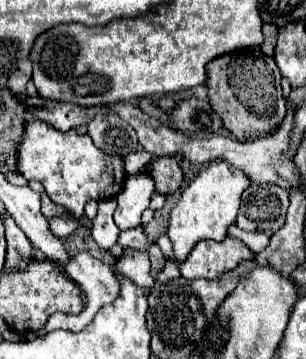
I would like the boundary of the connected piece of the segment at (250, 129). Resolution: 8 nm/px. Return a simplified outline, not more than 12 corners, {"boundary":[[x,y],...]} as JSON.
{"boundary":[[261,48],[207,64],[213,110],[239,142],[287,114]]}

